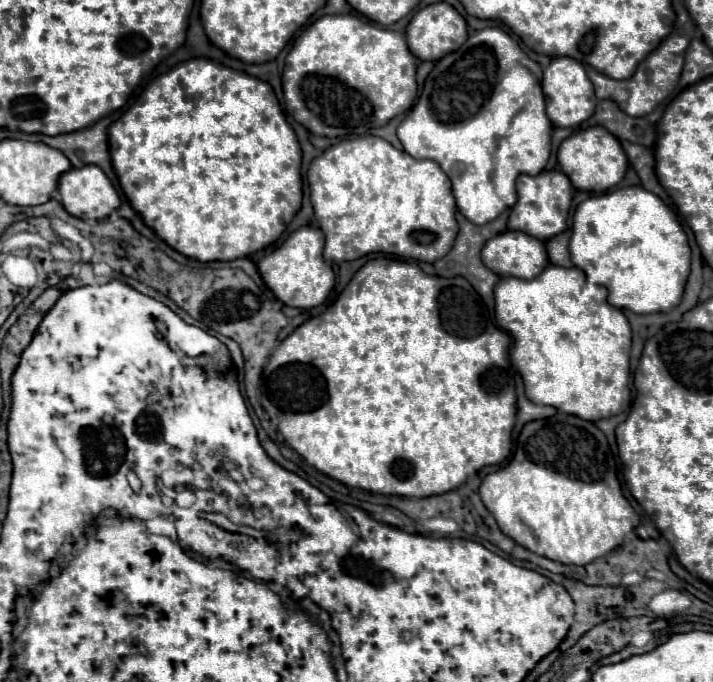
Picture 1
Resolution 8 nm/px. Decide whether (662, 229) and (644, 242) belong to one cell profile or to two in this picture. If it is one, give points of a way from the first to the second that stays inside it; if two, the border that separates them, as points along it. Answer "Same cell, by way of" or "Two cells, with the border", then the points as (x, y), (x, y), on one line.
Same cell, by way of (648, 218), (646, 234)

